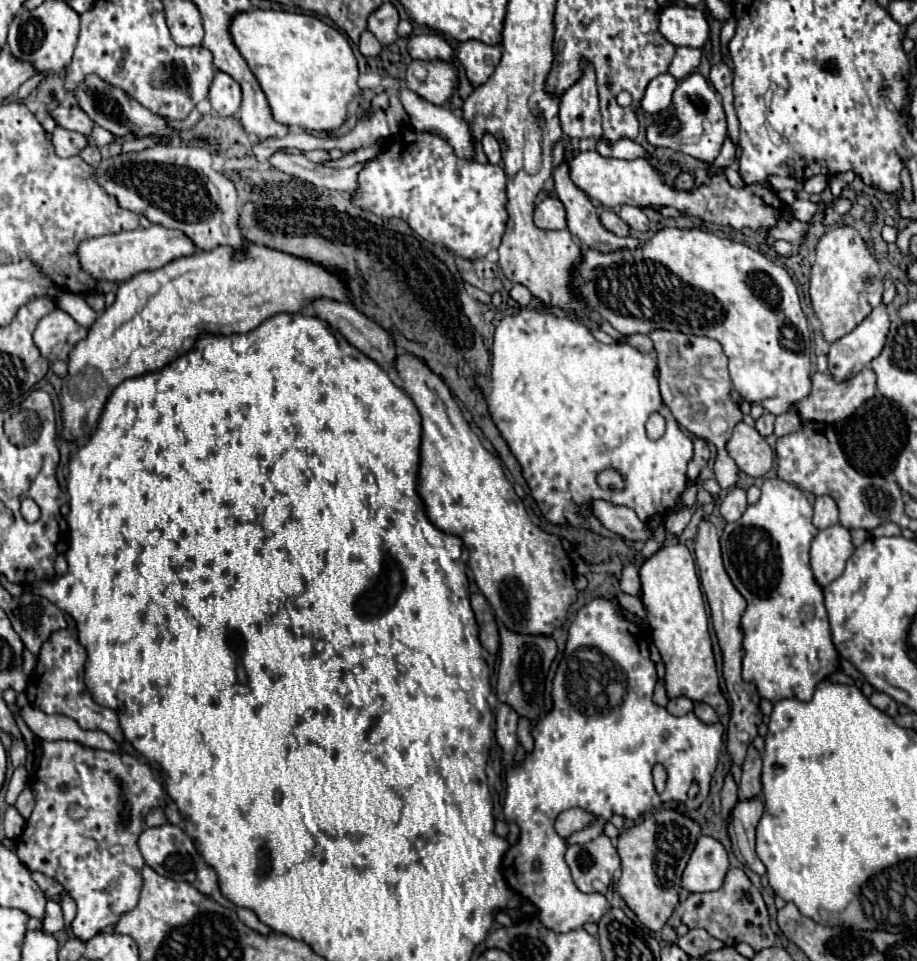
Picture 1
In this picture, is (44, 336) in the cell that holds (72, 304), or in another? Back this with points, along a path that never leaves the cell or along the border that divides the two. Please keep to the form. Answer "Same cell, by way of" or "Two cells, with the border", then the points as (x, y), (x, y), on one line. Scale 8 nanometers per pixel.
Two cells, with the border (58, 307), (61, 308), (61, 310), (67, 312), (69, 316), (72, 316), (75, 322), (78, 322), (81, 326), (84, 326), (86, 329), (88, 329)

